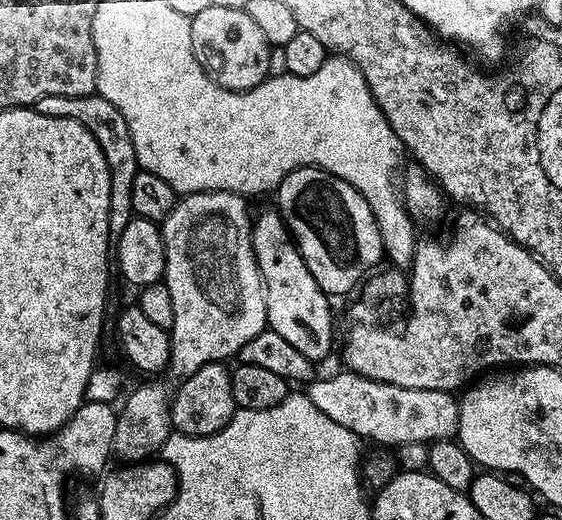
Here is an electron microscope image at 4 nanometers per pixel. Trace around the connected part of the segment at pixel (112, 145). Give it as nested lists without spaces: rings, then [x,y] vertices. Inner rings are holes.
[[[99,93],[87,95],[86,97],[42,97],[34,105],[35,111],[42,113],[46,117],[62,117],[63,119],[73,119],[86,129],[98,141],[102,153],[106,157],[106,165],[110,173],[110,213],[108,214],[108,237],[109,240],[116,240],[130,225],[133,219],[132,206],[130,205],[130,189],[134,186],[134,177],[140,169],[138,153],[134,153],[134,141],[130,137],[130,129],[126,117],[106,101]]]

